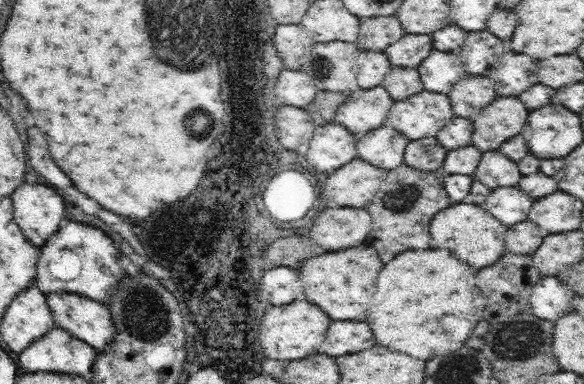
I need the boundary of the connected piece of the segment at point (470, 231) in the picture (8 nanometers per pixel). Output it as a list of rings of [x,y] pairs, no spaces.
[[[463,201],[438,212],[438,216],[434,216],[434,220],[432,220],[430,232],[432,232],[432,240],[434,240],[436,248],[448,248],[458,258],[464,258],[468,264],[472,264],[476,268],[484,268],[484,266],[492,266],[504,254],[506,228],[507,226],[498,224],[498,220],[494,220],[494,216],[484,212],[476,204],[464,204]]]

